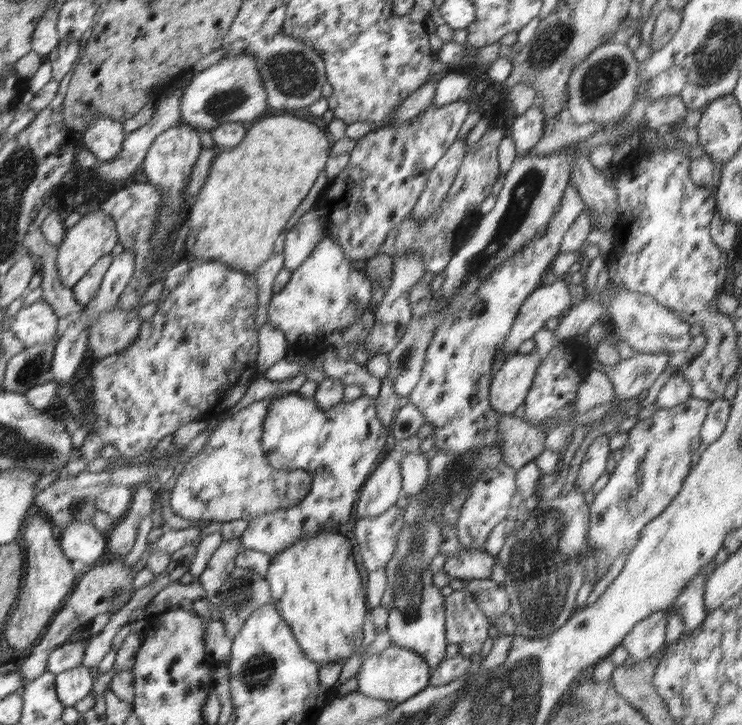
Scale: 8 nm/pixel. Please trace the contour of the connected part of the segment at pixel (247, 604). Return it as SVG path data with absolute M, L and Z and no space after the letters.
M235 568L214 595L221 598L218 621L224 624L230 638L240 633L254 610L273 603L269 582L252 569Z

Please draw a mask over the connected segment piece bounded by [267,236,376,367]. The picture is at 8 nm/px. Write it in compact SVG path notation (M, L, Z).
M324 236L319 240L310 256L296 269L291 272L290 281L280 292L272 295L268 306L267 323L270 323L276 330L285 334L288 346L307 342L304 334L321 334L320 343L331 348L342 349L343 346L356 342L357 349L351 360L366 367L366 362L373 354L365 349L365 342L375 325L375 309L371 305L372 285L368 274L350 266L350 260L345 257L341 246L335 243L332 238Z

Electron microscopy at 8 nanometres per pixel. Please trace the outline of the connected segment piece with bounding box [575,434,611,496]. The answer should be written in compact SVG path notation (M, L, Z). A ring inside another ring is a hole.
M608 434L600 435L586 450L575 482L582 496L591 491L594 483L604 474L606 460L611 452L609 440Z

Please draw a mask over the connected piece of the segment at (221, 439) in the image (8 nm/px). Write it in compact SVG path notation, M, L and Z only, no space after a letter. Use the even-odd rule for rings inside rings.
M273 396L256 401L244 407L234 415L228 416L223 423L210 431L208 442L200 449L200 452L185 463L178 478L170 483L170 510L176 516L204 522L223 522L233 520L254 520L265 517L280 509L288 509L297 506L310 493L312 487L312 475L302 469L280 470L272 468L266 460L261 438L263 424L269 408L273 403Z

